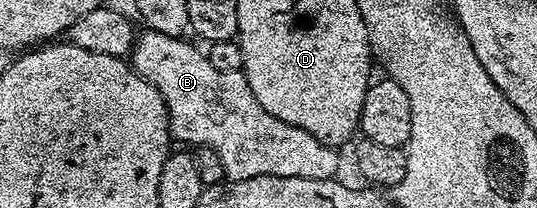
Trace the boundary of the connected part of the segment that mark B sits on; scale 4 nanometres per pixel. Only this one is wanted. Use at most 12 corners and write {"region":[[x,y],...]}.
{"region":[[145,28],[136,74],[173,138],[225,178],[335,178],[331,145],[282,123],[241,71]]}

